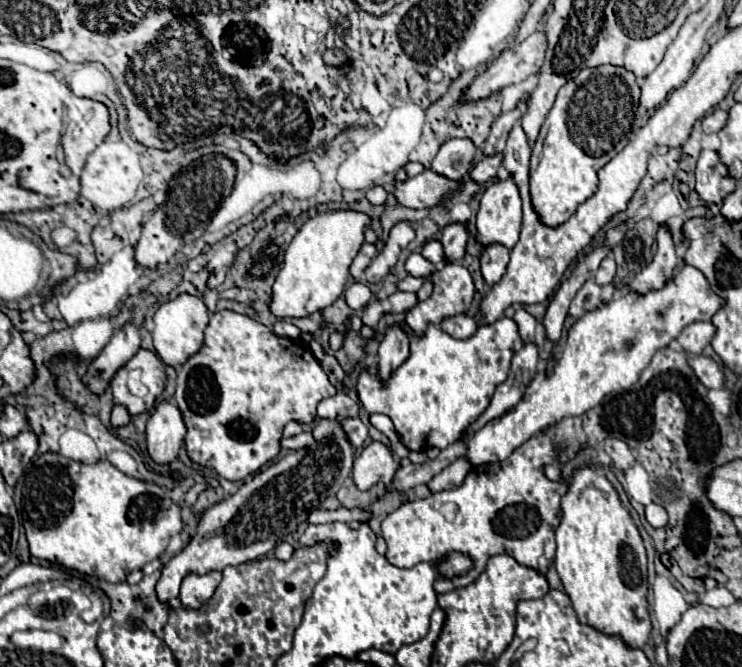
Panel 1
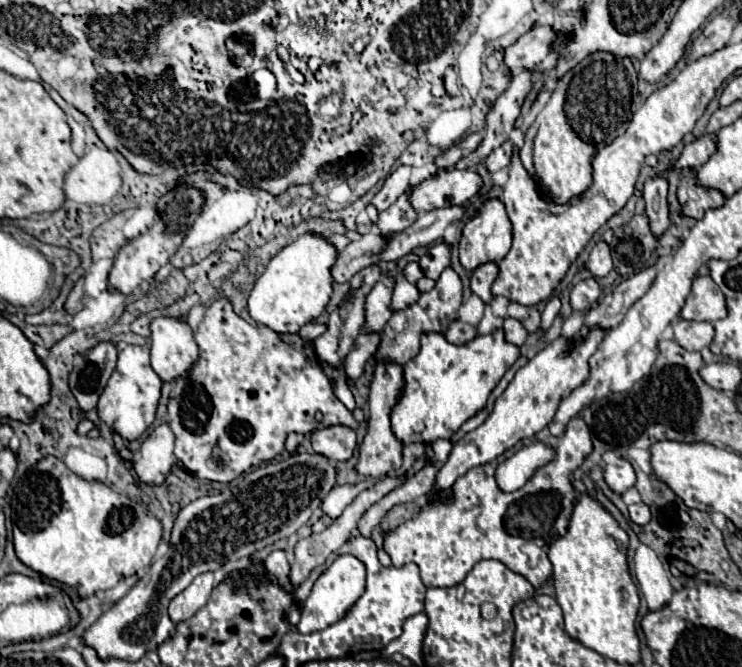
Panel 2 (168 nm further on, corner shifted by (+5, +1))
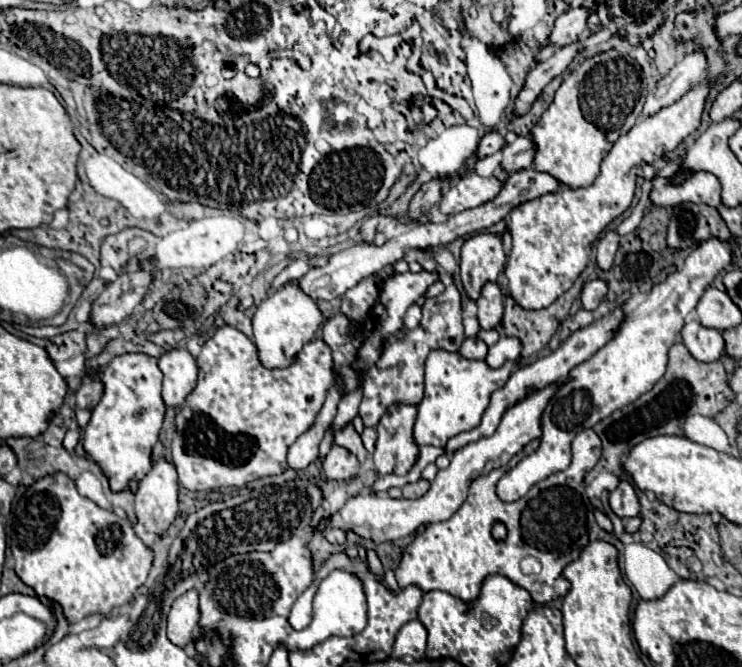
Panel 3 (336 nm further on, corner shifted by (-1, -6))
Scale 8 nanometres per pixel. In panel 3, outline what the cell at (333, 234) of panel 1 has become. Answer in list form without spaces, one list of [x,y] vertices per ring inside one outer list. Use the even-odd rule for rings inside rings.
[[[299,280],[287,282],[281,290],[267,296],[255,310],[253,316],[253,334],[259,350],[259,360],[267,368],[283,368],[293,362],[295,354],[313,340],[317,328],[325,322],[319,302],[305,294],[299,286]]]

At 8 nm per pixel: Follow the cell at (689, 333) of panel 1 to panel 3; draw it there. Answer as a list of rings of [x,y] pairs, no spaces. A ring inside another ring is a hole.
[[[687,322],[681,330],[683,344],[691,352],[691,356],[699,362],[719,360],[723,354],[723,336],[715,328],[705,328],[699,322]]]

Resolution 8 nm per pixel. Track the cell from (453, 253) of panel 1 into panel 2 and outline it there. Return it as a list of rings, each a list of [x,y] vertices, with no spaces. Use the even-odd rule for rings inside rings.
[[[437,241],[421,259],[419,259],[419,267],[423,271],[425,277],[435,279],[441,275],[441,271],[445,267],[449,267],[451,263],[451,255],[449,255],[449,247],[443,241]]]

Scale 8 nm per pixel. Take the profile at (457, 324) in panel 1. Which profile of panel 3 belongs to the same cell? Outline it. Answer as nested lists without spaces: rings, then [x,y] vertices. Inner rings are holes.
[[[465,338],[459,348],[459,354],[473,360],[483,360],[487,356],[487,344],[479,338]]]

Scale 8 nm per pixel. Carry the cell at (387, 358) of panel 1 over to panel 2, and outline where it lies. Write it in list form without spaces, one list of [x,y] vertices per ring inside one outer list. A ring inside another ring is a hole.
[[[377,363],[375,367],[375,375],[371,381],[371,393],[369,393],[369,425],[367,425],[367,435],[363,439],[363,443],[359,445],[359,463],[357,463],[357,471],[361,475],[367,477],[385,477],[387,473],[395,471],[401,467],[401,451],[403,445],[401,441],[397,441],[395,433],[391,431],[391,409],[397,405],[397,401],[401,399],[401,391],[403,391],[403,367],[397,363]]]

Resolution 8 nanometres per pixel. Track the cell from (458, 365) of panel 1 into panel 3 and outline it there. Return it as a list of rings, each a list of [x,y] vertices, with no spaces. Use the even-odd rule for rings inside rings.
[[[431,350],[425,364],[425,396],[417,404],[417,420],[413,426],[415,444],[445,446],[449,438],[475,428],[489,406],[491,394],[503,388],[515,370],[515,360],[505,362],[501,368],[489,368],[485,360],[469,360],[459,356],[459,352]]]

